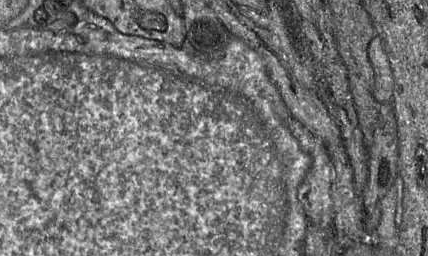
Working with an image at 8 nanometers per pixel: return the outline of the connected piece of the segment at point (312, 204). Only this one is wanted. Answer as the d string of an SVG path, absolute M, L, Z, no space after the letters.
M294 118L290 128L303 150L312 156L312 166L297 192L310 223L324 229L333 229L334 205L331 185L334 176L333 163L323 144L307 128Z

